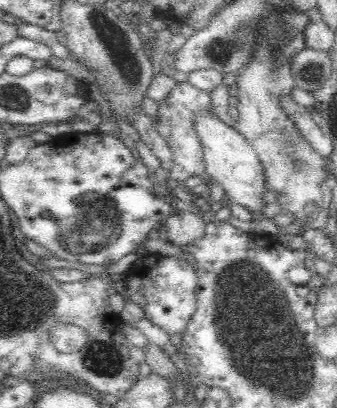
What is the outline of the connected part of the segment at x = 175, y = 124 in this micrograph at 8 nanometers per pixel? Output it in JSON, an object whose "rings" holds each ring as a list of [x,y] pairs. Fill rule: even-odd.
{"rings":[[[188,81],[177,83],[170,94],[163,101],[158,102],[158,116],[155,127],[159,135],[166,141],[172,153],[172,166],[169,170],[170,180],[184,182],[192,176],[208,175],[205,167],[205,160],[202,152],[202,145],[196,137],[196,131],[192,127],[190,116],[198,110],[211,104],[209,94],[200,91],[192,86]]]}

